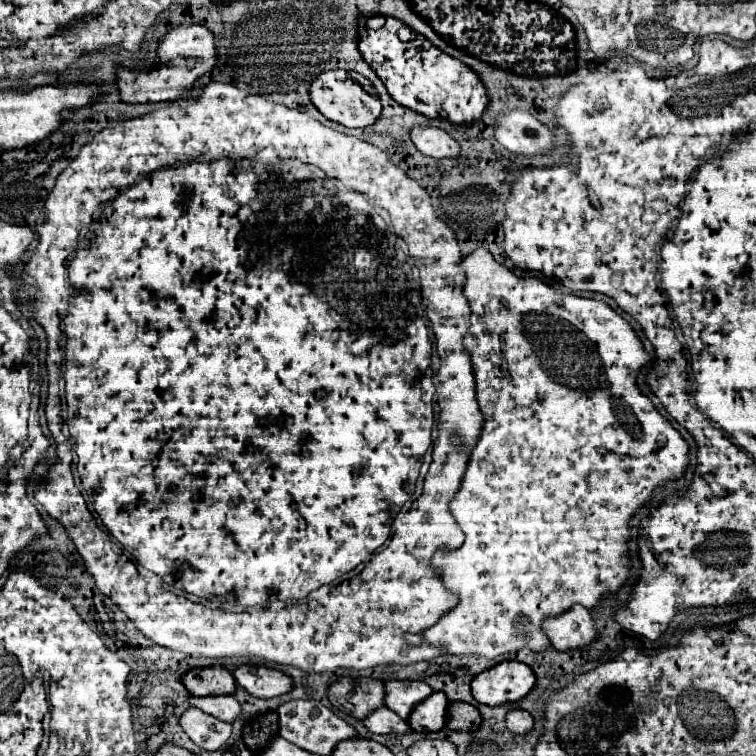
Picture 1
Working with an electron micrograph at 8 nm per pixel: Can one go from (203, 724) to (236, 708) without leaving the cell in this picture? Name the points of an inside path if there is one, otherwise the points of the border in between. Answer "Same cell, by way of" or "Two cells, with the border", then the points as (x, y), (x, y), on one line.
Two cells, with the border (189, 706), (205, 711), (207, 714), (213, 715), (215, 718), (221, 719), (226, 723), (232, 724)

